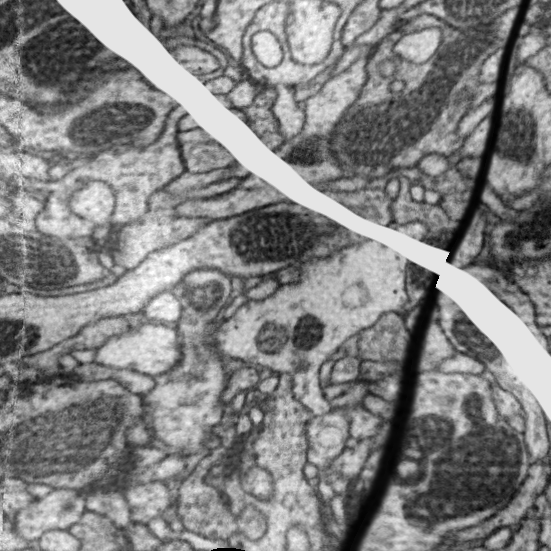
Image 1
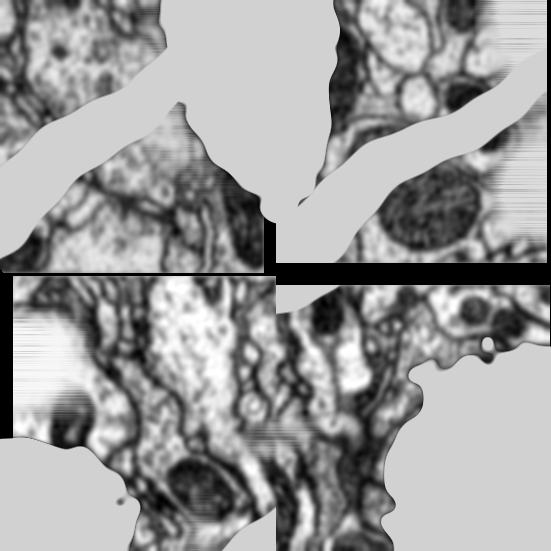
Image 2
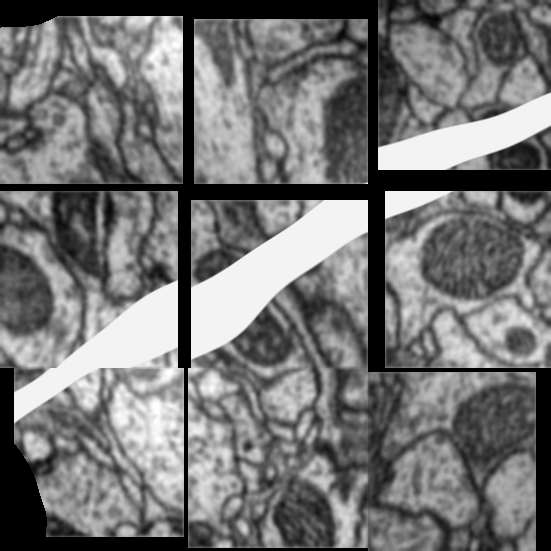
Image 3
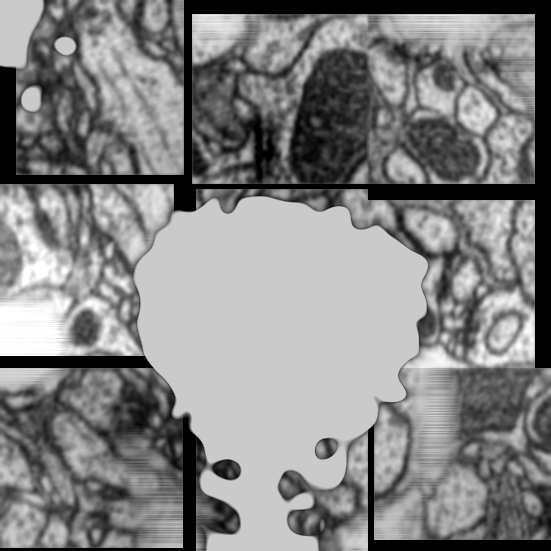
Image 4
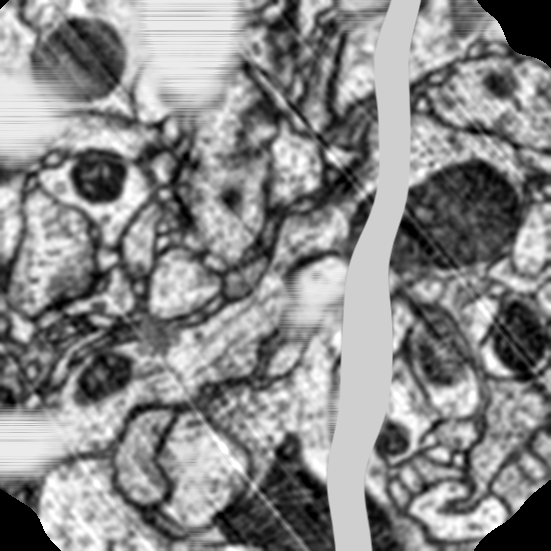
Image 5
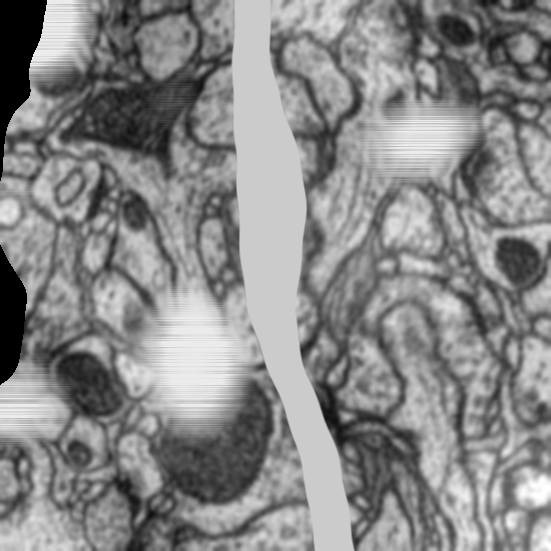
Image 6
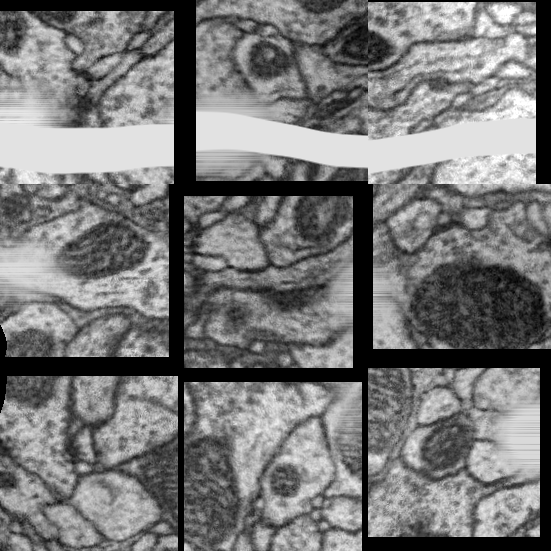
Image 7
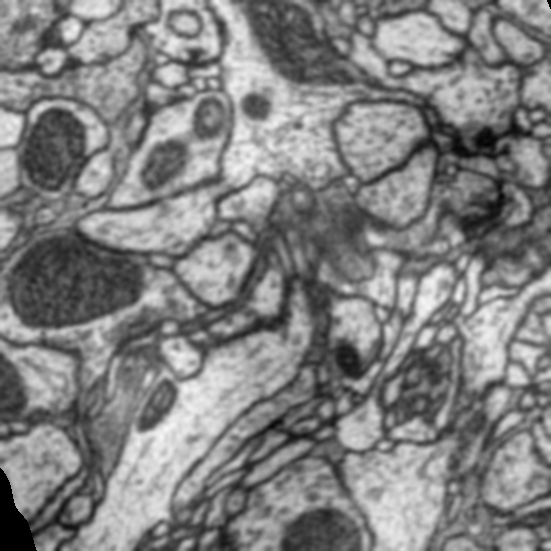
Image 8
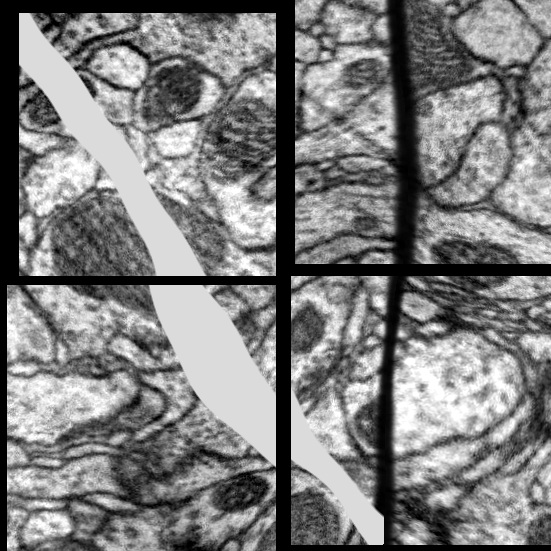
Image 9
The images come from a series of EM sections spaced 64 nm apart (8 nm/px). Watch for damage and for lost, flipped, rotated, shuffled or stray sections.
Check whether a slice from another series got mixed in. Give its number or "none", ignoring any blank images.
1

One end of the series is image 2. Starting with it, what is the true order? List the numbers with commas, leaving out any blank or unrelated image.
2, 3, 7, 9, 5, 6, 4, 8

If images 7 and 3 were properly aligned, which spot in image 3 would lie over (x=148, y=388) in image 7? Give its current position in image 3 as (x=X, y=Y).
(x=408, y=484)

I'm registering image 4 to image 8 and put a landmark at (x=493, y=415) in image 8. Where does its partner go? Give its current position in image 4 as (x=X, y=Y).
(x=53, y=461)

